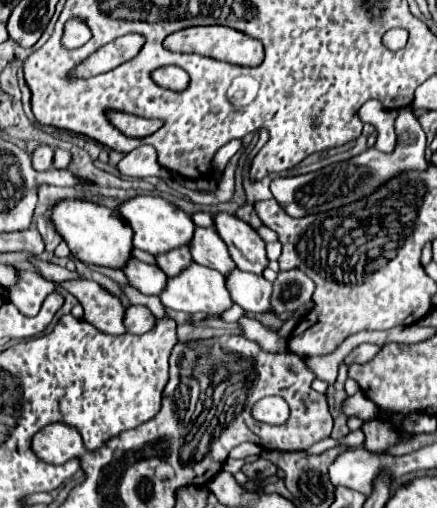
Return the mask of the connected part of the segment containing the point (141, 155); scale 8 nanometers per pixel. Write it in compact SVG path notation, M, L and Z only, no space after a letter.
M141 145L135 151L127 153L117 169L121 171L121 175L125 177L133 177L133 179L145 179L145 177L169 177L169 171L163 169L157 163L157 151L151 145Z

